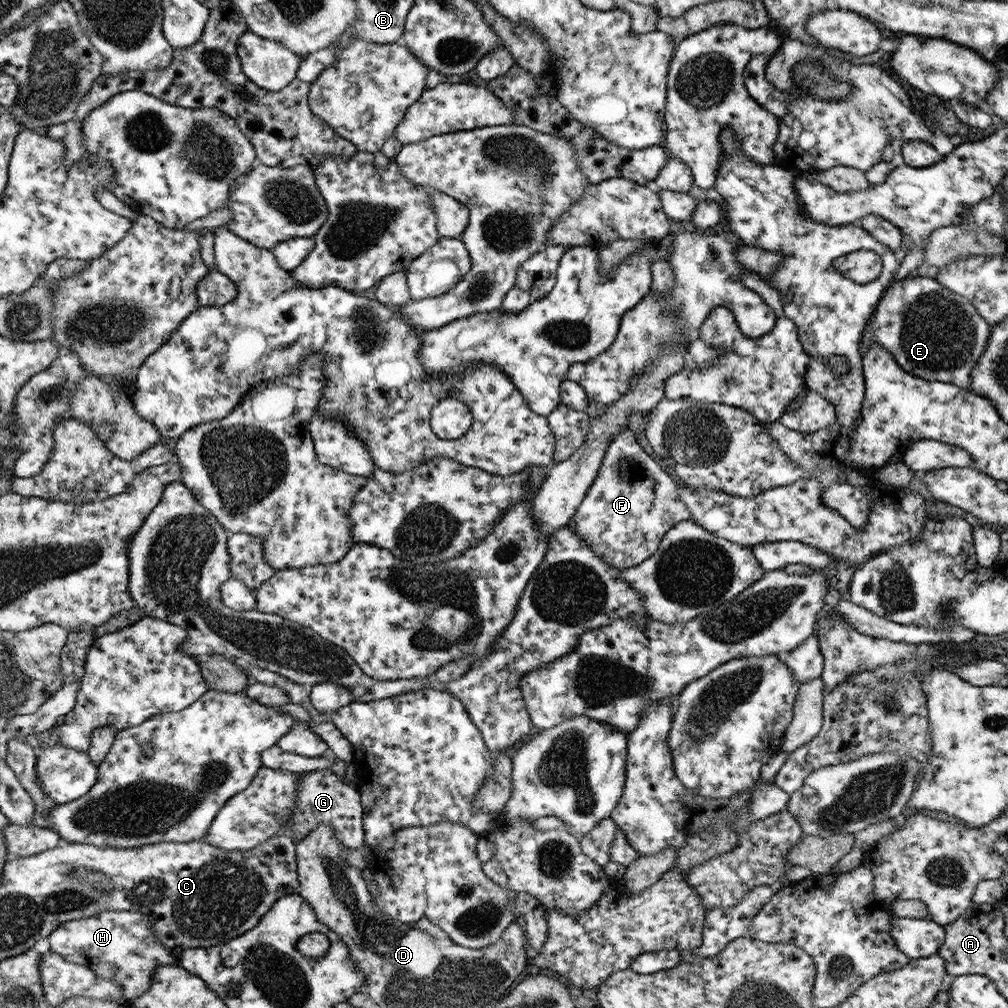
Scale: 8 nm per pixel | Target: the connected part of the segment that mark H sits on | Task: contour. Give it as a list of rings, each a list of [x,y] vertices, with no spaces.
[[[117,911],[99,913],[96,917],[68,921],[52,930],[48,936],[50,949],[60,953],[72,963],[88,967],[98,962],[109,962],[116,966],[115,980],[123,984],[126,1001],[143,995],[151,988],[156,967],[179,962],[179,958],[160,944],[152,932],[152,922],[143,913]]]

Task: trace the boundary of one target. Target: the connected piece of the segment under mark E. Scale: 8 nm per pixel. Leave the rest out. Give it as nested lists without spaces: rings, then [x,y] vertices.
[[[918,272],[892,282],[884,290],[884,296],[862,334],[860,353],[864,356],[876,341],[913,376],[954,384],[970,391],[973,371],[984,355],[990,334],[992,327],[968,299],[948,290],[935,278]]]

